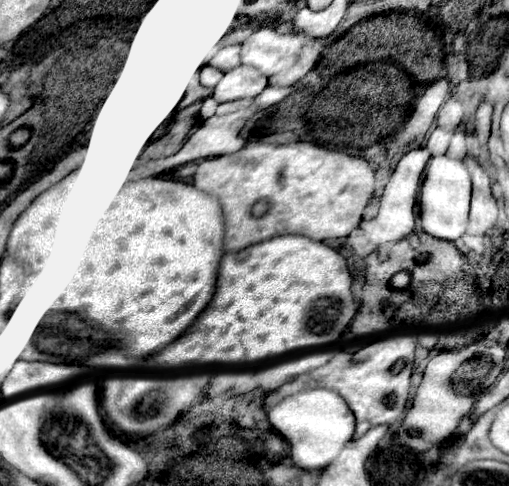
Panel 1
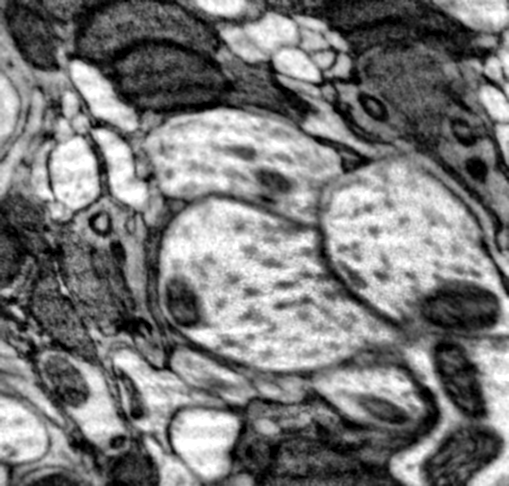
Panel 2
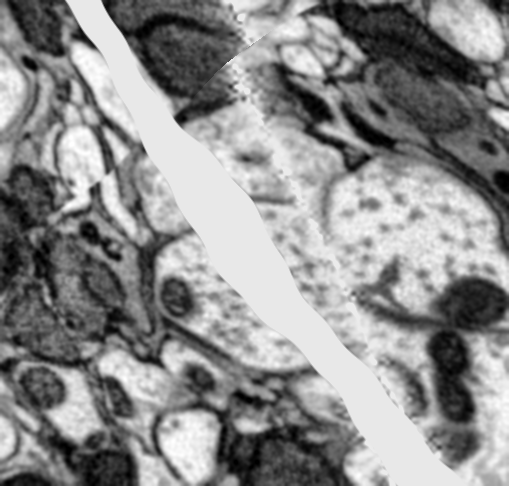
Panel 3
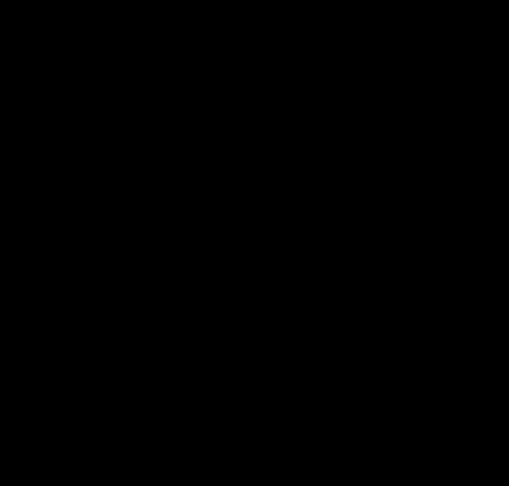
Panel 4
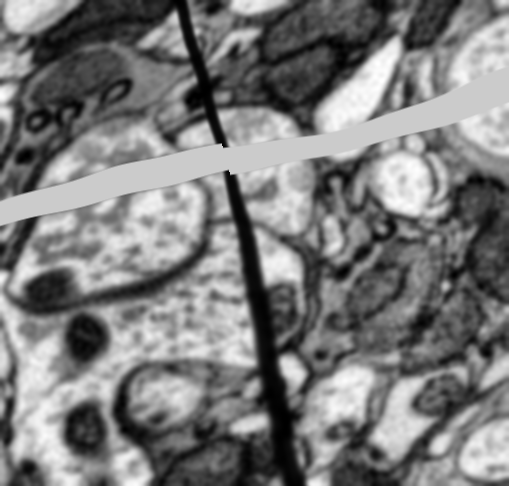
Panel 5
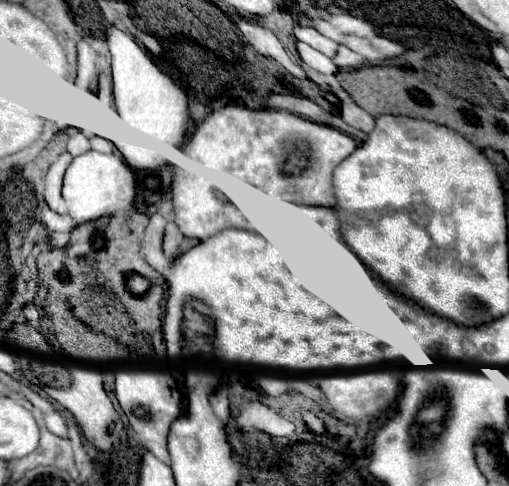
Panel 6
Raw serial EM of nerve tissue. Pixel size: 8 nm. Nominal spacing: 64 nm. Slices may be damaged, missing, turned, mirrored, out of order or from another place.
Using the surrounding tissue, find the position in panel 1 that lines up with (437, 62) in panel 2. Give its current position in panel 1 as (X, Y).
(43, 70)

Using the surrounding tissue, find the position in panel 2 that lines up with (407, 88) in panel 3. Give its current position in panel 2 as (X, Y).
(404, 73)

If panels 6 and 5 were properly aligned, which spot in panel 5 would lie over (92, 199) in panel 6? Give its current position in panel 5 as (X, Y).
(396, 195)

